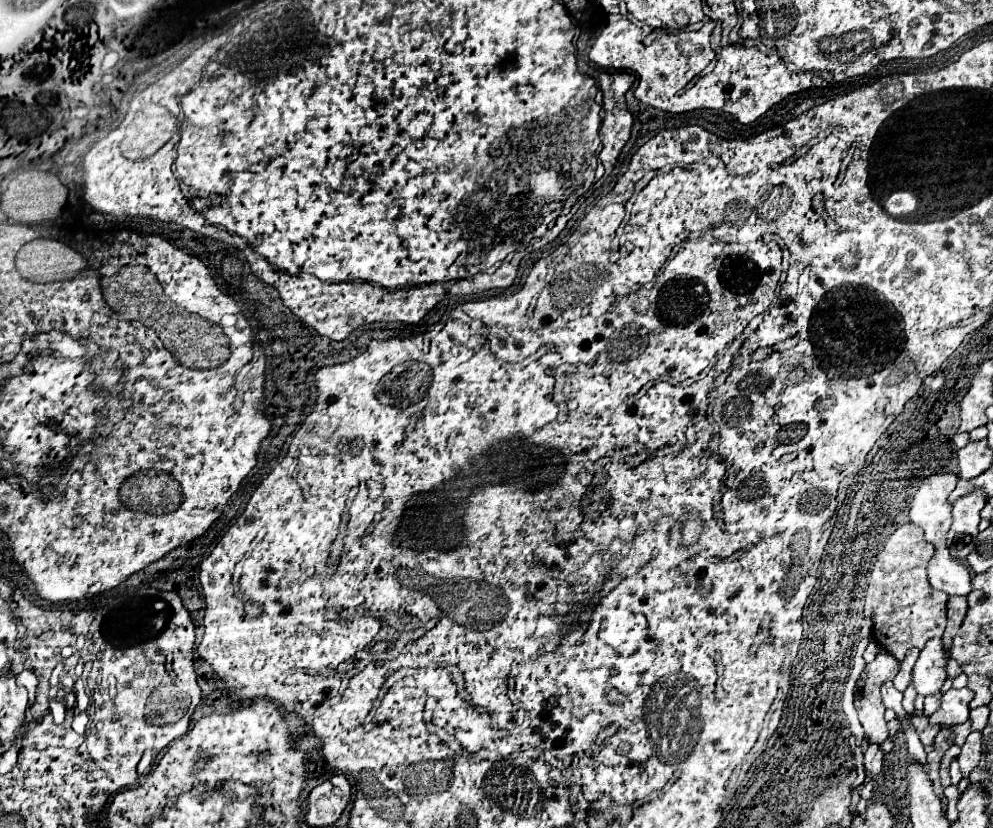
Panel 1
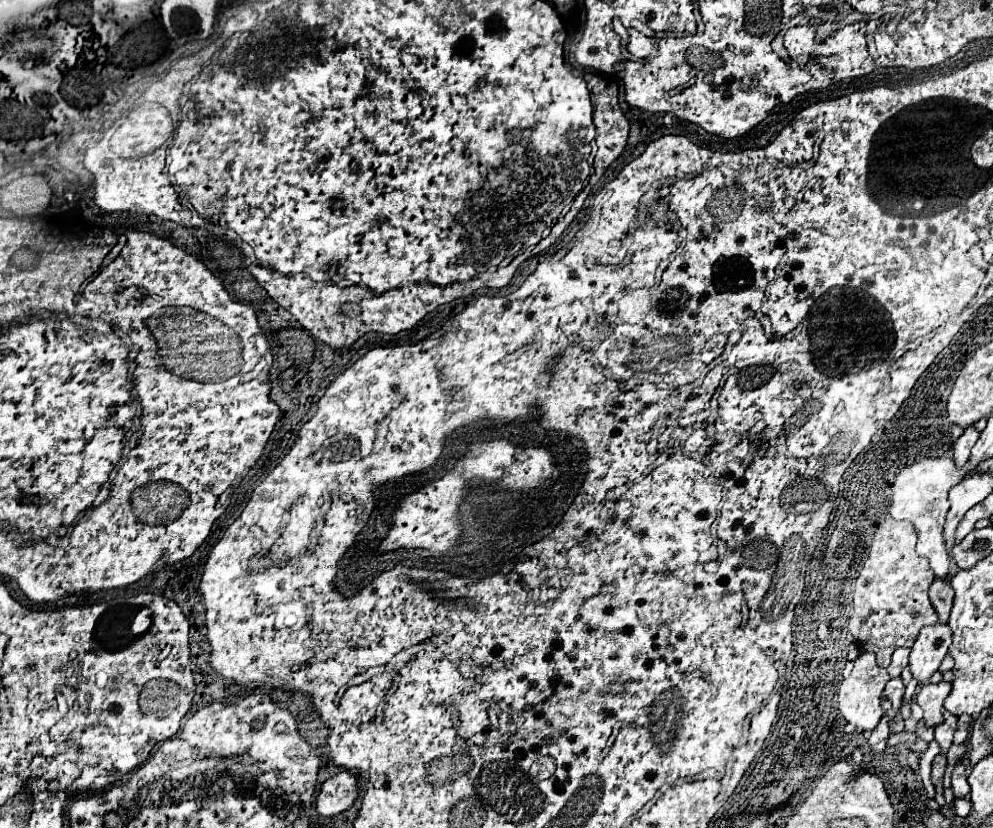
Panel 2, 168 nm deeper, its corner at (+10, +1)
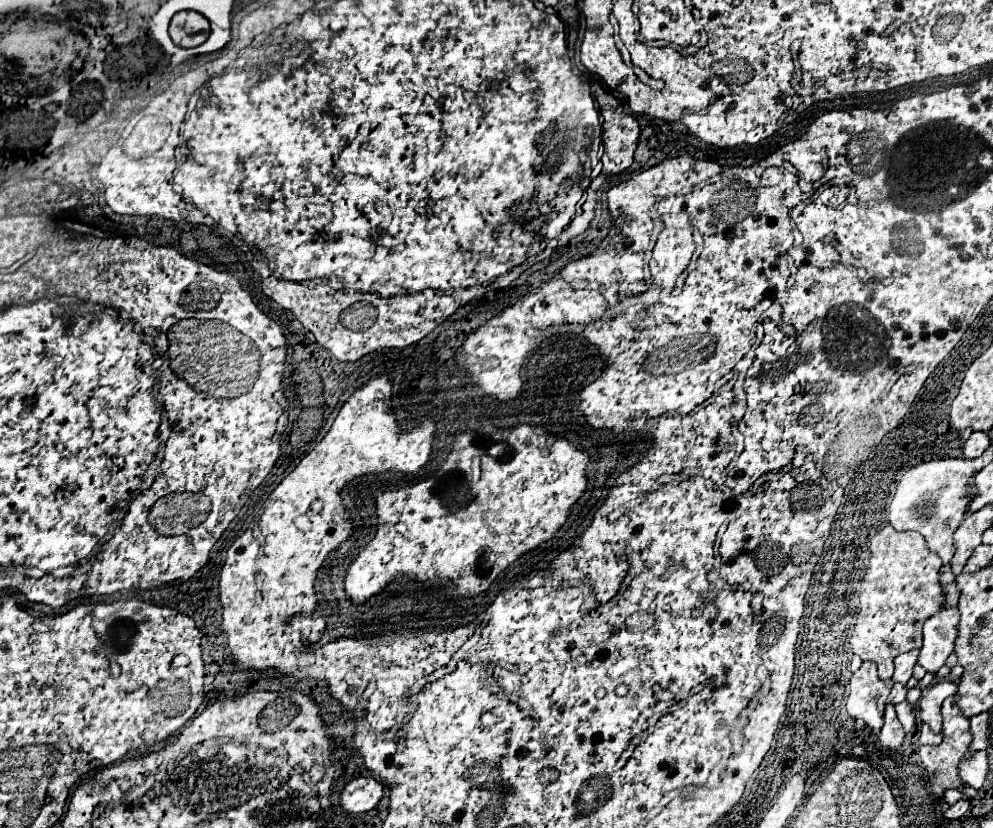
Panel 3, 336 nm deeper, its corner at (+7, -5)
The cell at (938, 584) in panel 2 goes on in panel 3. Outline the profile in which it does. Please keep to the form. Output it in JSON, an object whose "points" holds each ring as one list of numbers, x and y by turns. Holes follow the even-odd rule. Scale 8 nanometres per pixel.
{"points":[[943,565,941,567,941,587,943,587,943,593,945,593,945,599,941,603,941,609,947,609,949,605,955,607,957,601,959,601,959,589,955,585,955,575,951,573,951,567,949,565]]}

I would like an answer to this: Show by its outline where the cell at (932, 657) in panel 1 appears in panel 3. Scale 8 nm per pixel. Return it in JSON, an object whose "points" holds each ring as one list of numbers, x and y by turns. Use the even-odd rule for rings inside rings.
{"points":[[941,609,935,617,929,617,923,625,923,647,919,655,919,665,927,673,937,673,945,659,953,653,953,641,957,637,957,609]]}

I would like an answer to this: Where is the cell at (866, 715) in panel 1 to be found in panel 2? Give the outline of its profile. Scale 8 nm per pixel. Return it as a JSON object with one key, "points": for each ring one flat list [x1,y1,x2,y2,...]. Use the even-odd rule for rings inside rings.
{"points":[[862,651,854,661,852,673,842,681,842,685,838,689,838,705,840,705,840,709,846,711,846,721,856,725,862,731,872,731,878,725,880,717,884,715,884,711,880,707,880,695,888,681,890,681,890,675,886,669,876,665,876,655]]}

